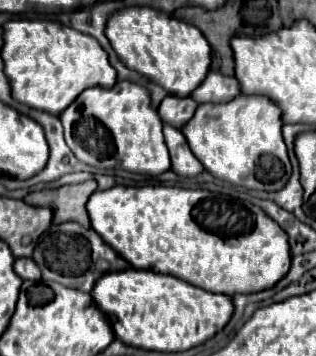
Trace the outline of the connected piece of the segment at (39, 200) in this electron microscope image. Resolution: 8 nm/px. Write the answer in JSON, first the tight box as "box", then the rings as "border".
{"box":[25,179,97,227],"border":[[[89,179],[79,185],[63,185],[57,189],[43,189],[37,193],[29,193],[25,201],[31,205],[43,205],[53,209],[55,213],[53,223],[75,221],[83,227],[91,227],[85,203],[95,193],[95,189],[97,189],[97,181]]]}

